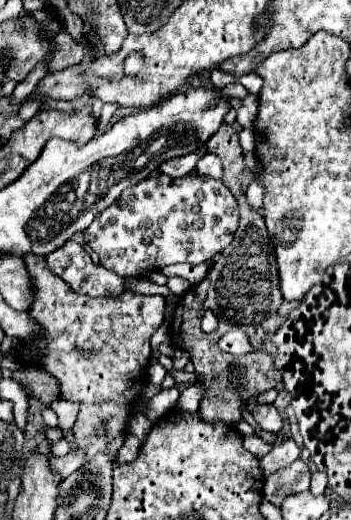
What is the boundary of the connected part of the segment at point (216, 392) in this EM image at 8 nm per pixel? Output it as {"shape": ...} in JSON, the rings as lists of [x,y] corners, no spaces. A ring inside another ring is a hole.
{"shape":[[[225,125],[207,141],[207,151],[215,153],[223,163],[223,183],[231,189],[239,203],[239,229],[233,237],[233,243],[221,251],[221,255],[215,255],[211,269],[207,271],[205,279],[199,285],[193,285],[185,295],[181,295],[175,315],[171,321],[171,339],[175,347],[187,351],[191,355],[191,361],[195,365],[197,383],[205,389],[205,395],[199,405],[199,413],[205,421],[221,421],[225,425],[237,425],[243,415],[241,407],[247,405],[247,401],[259,393],[265,393],[273,389],[281,381],[281,371],[275,369],[273,361],[265,353],[249,353],[249,355],[231,355],[219,349],[219,339],[223,333],[227,333],[233,327],[245,329],[249,343],[257,349],[265,335],[271,335],[277,331],[277,327],[285,321],[277,315],[277,309],[281,305],[281,291],[277,283],[277,263],[275,263],[275,249],[269,239],[265,221],[257,209],[253,209],[247,203],[245,191],[241,191],[241,175],[245,171],[243,151],[239,145],[237,131],[231,125]],[[205,311],[213,311],[215,317],[219,317],[219,325],[213,333],[205,333],[201,329],[201,317]],[[229,363],[241,363],[243,373],[247,379],[245,391],[231,391],[229,389]]]}

